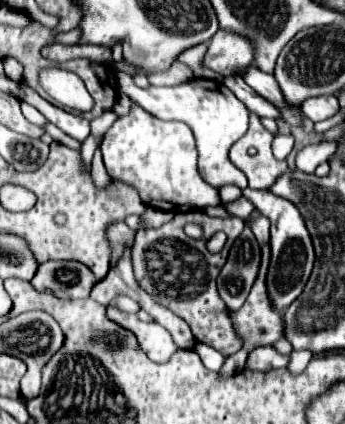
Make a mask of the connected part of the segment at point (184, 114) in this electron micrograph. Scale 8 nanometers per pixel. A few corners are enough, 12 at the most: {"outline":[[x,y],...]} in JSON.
{"outline":[[192,78],[172,88],[118,90],[160,120],[180,120],[198,142],[210,186],[246,176],[228,150],[250,110],[222,82]]}

